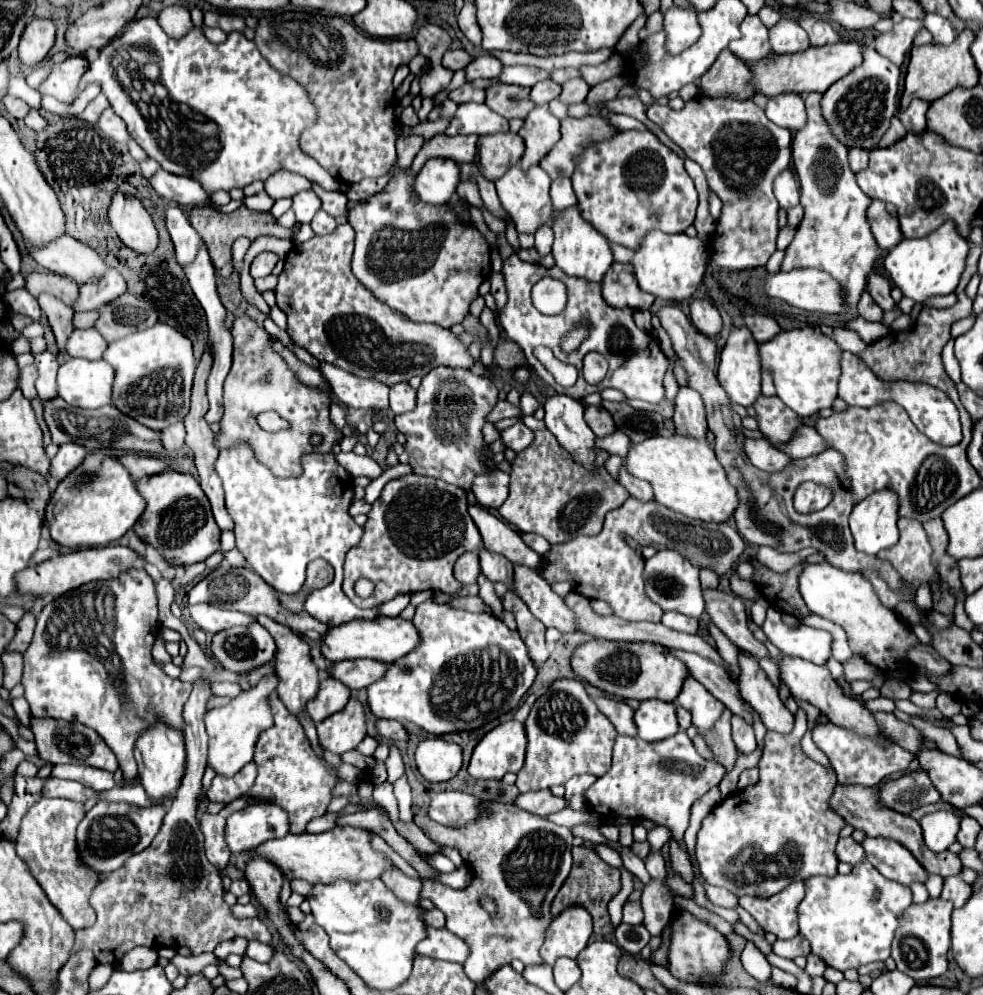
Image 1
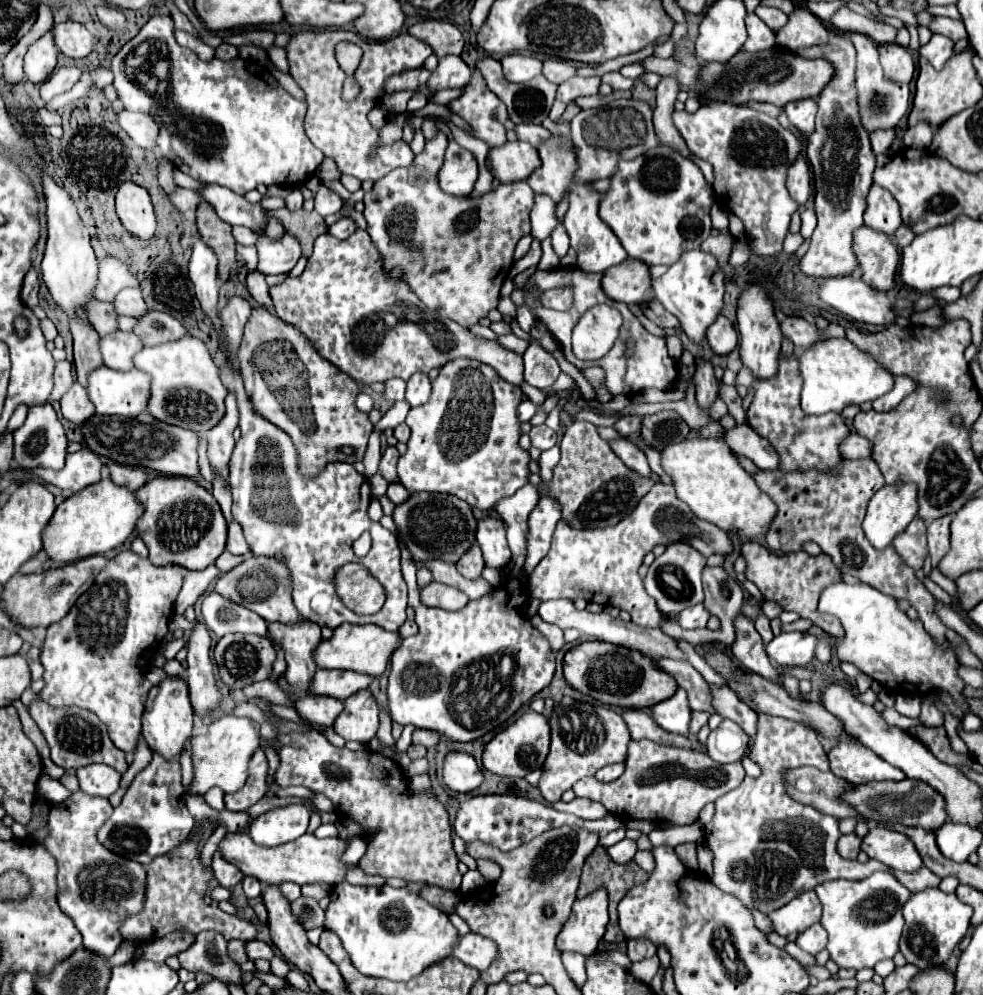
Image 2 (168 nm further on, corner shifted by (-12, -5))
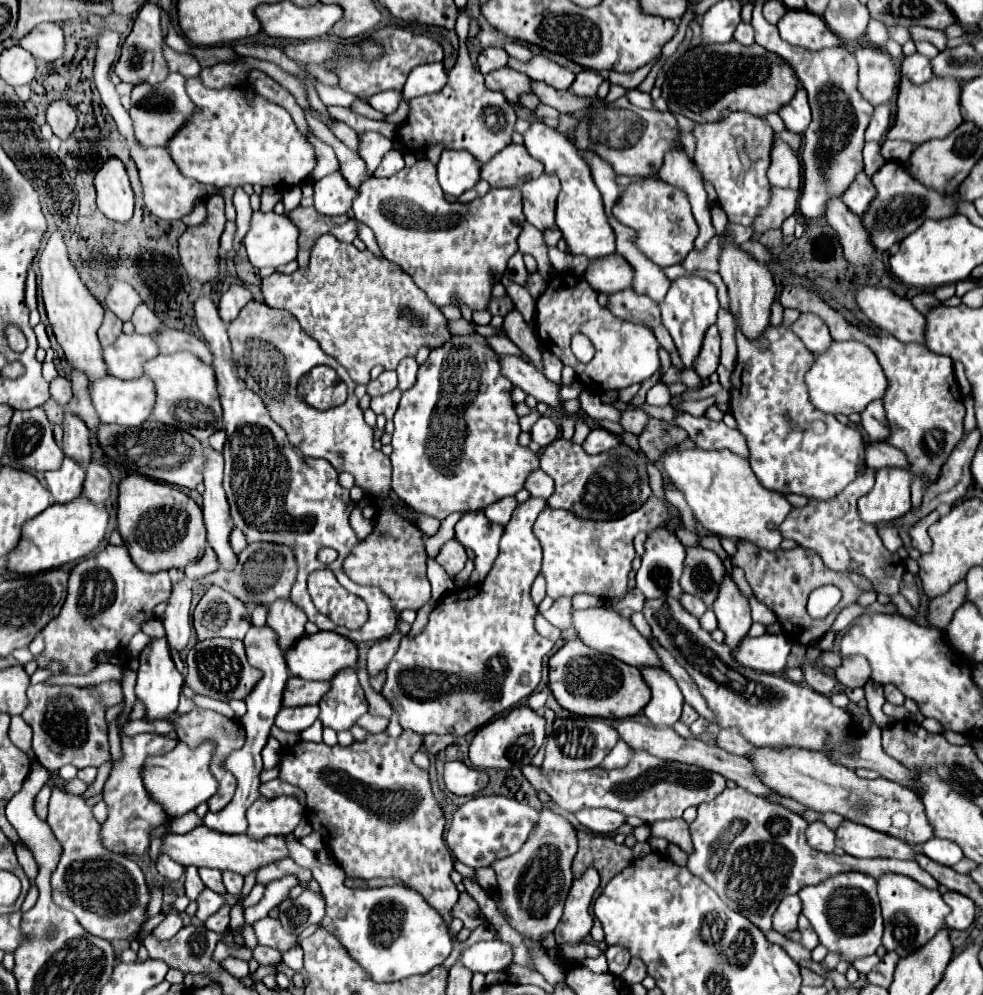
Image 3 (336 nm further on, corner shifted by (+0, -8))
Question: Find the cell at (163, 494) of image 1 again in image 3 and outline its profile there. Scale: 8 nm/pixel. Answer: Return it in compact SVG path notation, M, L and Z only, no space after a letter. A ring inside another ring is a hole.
M128 475L120 483L118 493L118 531L130 551L132 561L144 573L158 573L164 569L186 569L202 559L206 541L206 523L200 505L180 489L146 479L142 475Z

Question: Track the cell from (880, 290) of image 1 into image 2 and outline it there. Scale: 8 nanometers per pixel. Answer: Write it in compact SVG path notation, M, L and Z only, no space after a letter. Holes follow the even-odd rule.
M860 226L854 234L856 258L860 262L862 280L878 290L892 290L898 268L898 248L888 234L880 234L870 226Z

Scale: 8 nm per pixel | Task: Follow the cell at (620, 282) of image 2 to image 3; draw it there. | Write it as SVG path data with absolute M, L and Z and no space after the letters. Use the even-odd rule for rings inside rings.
M614 253L608 261L596 261L596 265L588 265L584 279L594 291L604 295L614 295L618 291L630 289L634 279L634 269L622 255Z

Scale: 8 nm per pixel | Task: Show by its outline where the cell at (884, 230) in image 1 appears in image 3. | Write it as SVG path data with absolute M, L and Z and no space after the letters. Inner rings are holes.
M864 171L860 173L860 177L856 177L856 181L848 187L848 193L844 193L842 197L848 209L852 209L852 213L856 213L858 217L862 217L868 211L874 199L876 199L876 189Z

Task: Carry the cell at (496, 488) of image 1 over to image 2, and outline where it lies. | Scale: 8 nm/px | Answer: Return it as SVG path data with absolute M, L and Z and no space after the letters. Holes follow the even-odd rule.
M534 484L522 486L516 494L500 500L496 512L508 528L508 546L512 550L510 574L520 574L520 566L526 558L526 532L528 532L528 514L536 508L540 500L538 488Z

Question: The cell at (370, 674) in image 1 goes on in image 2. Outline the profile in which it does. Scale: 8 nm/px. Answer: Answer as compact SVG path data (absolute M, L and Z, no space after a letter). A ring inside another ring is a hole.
M316 670L316 678L312 678L312 694L324 694L334 698L348 698L362 688L368 688L372 676L356 674L348 670Z

